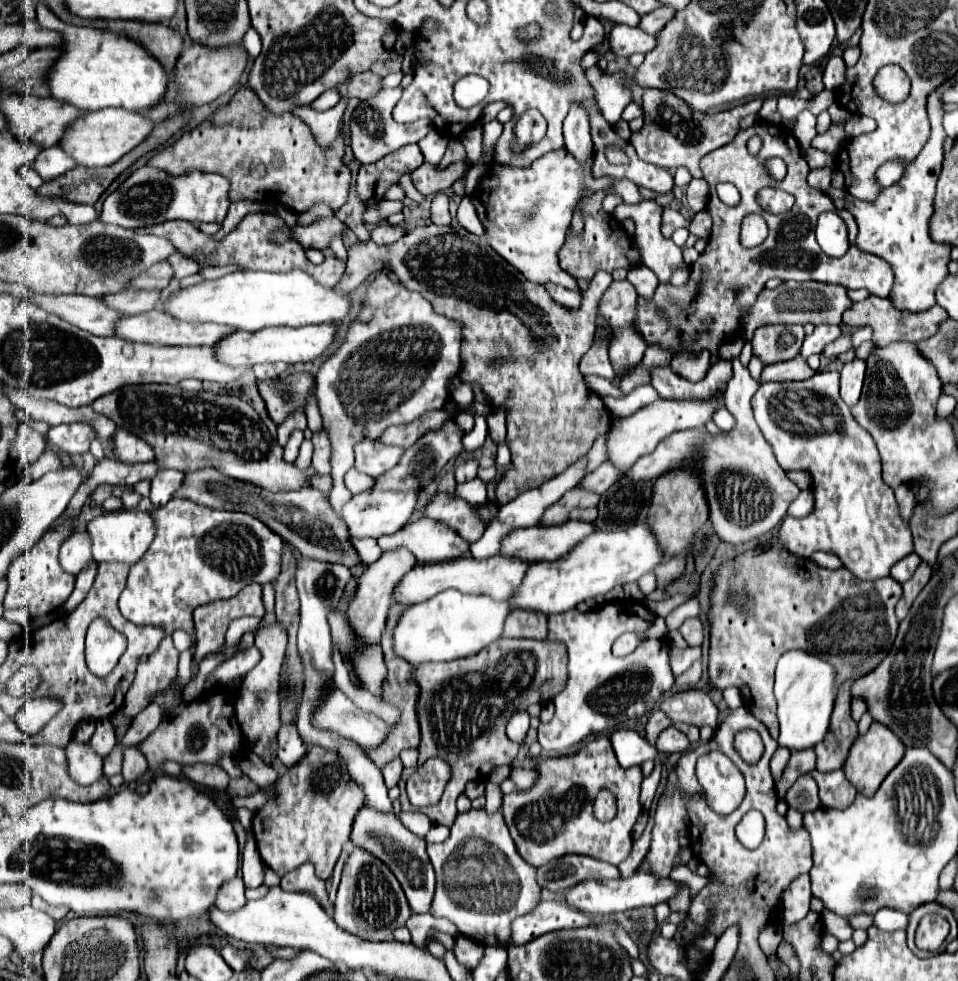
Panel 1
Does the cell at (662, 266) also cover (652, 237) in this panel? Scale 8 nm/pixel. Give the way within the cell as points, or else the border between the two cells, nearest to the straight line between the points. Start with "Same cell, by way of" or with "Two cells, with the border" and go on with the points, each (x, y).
Same cell, by way of (654, 251)

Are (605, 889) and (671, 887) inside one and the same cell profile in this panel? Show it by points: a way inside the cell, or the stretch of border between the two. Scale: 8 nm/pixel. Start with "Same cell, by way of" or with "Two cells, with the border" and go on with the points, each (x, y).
Same cell, by way of (618, 898)

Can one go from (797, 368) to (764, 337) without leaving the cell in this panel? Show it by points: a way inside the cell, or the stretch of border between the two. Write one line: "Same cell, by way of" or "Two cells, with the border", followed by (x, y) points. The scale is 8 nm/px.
Two cells, with the border (764, 365), (776, 364), (779, 362), (792, 360), (793, 358), (795, 358), (795, 356), (798, 356), (800, 353)

